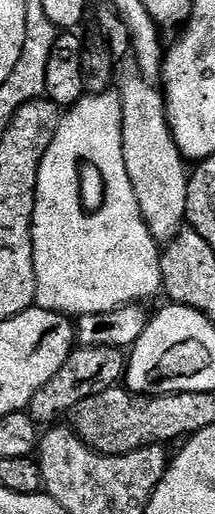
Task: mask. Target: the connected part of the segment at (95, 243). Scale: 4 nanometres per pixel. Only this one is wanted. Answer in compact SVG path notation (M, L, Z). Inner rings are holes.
M105 90L95 94L85 94L76 104L67 109L60 117L60 125L56 127L54 138L46 150L46 154L40 163L40 169L36 175L36 201L34 202L34 214L32 215L32 257L34 258L34 270L36 271L36 303L35 307L45 308L51 312L63 312L69 318L79 318L86 315L102 314L103 312L114 311L124 305L135 305L137 302L145 302L162 288L160 278L160 254L158 240L152 234L149 223L144 219L143 210L139 208L138 198L135 197L134 187L131 186L130 176L123 160L123 106L120 101L119 91ZM80 164L90 168L94 164L100 164L104 168L104 180L108 180L108 196L112 196L112 204L103 204L104 212L100 216L80 216L82 199L82 169Z

